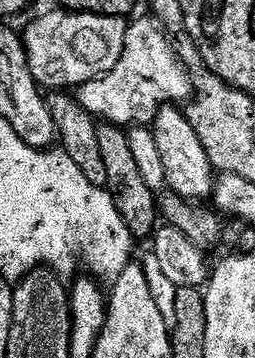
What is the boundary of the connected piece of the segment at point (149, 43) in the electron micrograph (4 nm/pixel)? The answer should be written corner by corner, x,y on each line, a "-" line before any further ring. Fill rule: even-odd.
155,18
131,23
126,33
126,49
118,65
87,84
78,85
76,99
83,113
91,112
107,124
150,126
162,108
185,105
195,95
195,81
170,43
171,37

